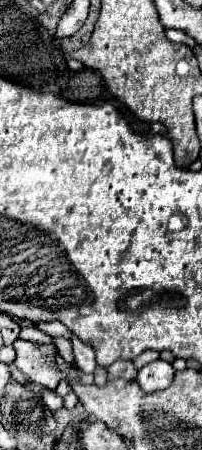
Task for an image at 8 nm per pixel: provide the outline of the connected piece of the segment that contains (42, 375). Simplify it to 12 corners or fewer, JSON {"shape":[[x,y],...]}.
{"shape":[[16,340],[16,366],[54,390],[68,380],[56,364],[56,348]]}

